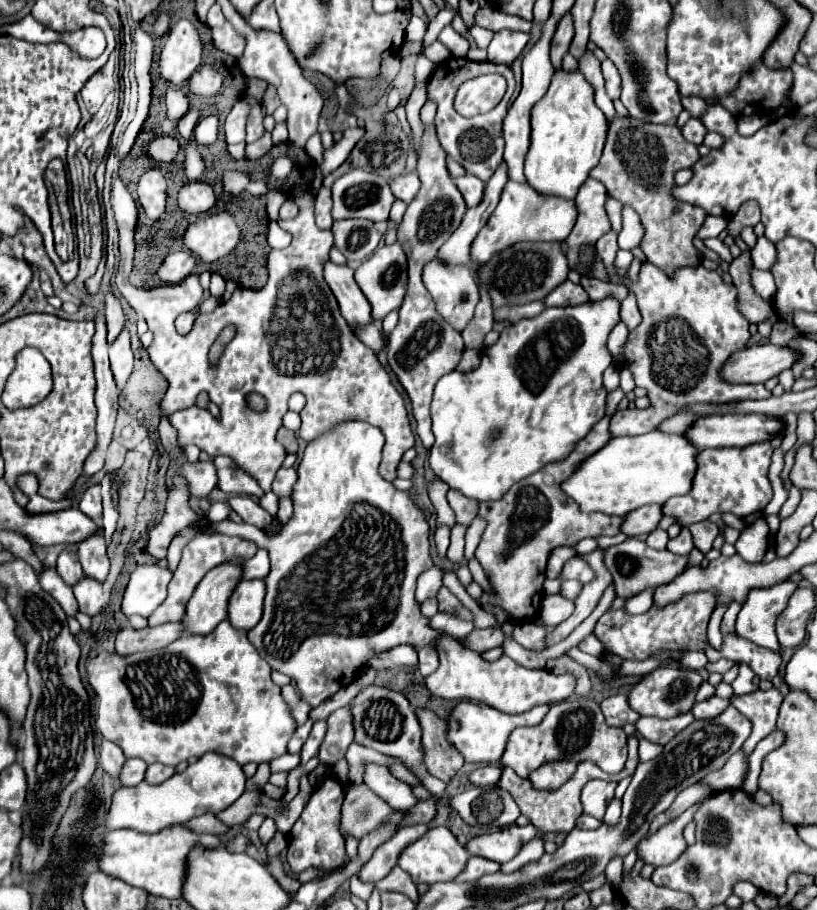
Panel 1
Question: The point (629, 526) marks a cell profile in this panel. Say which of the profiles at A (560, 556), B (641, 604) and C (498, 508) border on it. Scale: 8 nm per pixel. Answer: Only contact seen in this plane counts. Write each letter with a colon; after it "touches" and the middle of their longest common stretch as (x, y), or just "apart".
A: apart
B: apart
C: touches (622, 524)

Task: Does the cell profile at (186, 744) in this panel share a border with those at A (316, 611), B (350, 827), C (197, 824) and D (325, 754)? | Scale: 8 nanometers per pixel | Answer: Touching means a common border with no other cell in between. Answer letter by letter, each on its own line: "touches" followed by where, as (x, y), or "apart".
A: touches (258, 652)
B: apart
C: apart
D: apart

